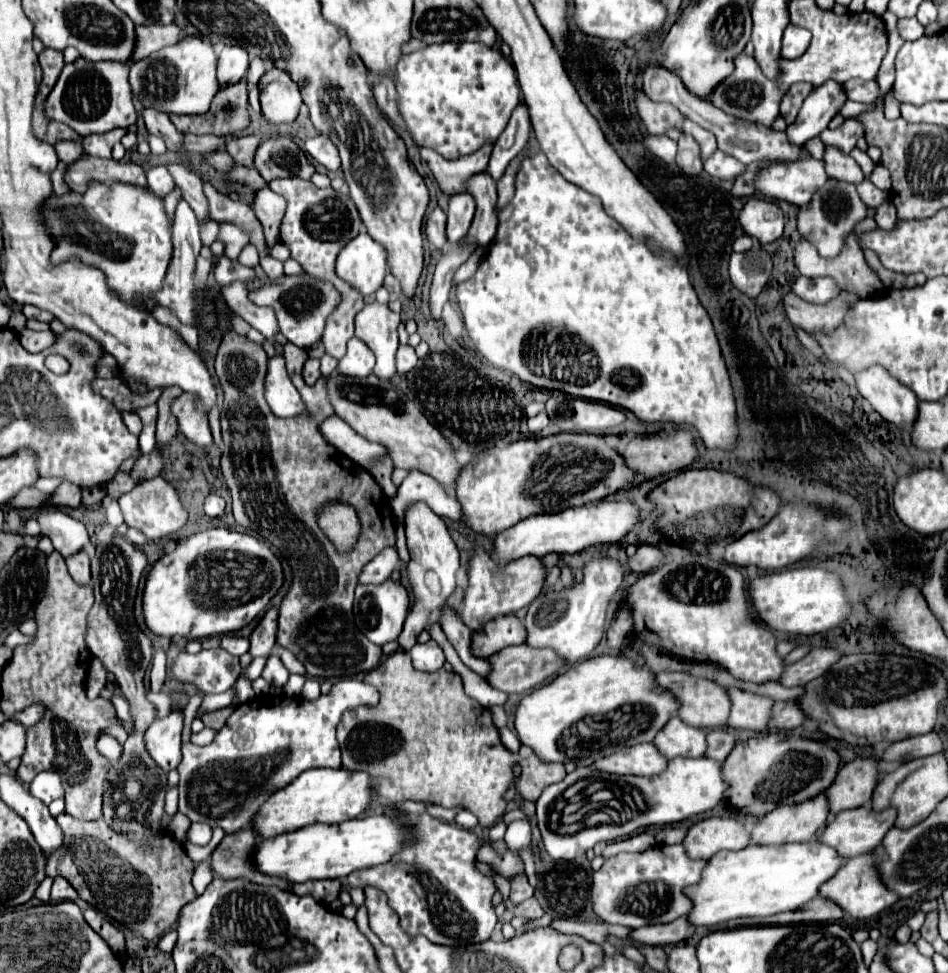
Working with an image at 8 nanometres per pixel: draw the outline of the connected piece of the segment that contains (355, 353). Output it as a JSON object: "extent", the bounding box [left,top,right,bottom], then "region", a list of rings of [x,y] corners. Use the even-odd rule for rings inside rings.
{"extent":[337,338,375,376],"region":[[[353,338],[347,344],[347,354],[337,364],[337,374],[341,376],[369,376],[375,366],[373,352],[359,340]]]}

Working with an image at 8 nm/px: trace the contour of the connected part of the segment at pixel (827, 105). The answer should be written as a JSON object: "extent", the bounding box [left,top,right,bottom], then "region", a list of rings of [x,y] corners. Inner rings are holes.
{"extent":[785,80,845,148],"region":[[[829,80],[829,84],[815,88],[803,102],[797,120],[785,130],[789,144],[801,148],[807,140],[819,136],[827,128],[831,118],[841,110],[843,102],[845,92],[841,92],[841,84],[833,84],[833,80]]]}

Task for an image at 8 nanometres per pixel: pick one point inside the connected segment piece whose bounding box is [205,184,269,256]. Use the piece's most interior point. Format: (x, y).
(224, 209)

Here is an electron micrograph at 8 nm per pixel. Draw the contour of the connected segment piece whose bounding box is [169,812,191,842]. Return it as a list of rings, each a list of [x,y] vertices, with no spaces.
[[[179,812],[171,818],[171,822],[169,822],[169,830],[173,832],[173,836],[177,836],[177,840],[183,840],[185,842],[185,832],[187,832],[187,828],[189,828],[189,818],[187,816],[181,816]]]

